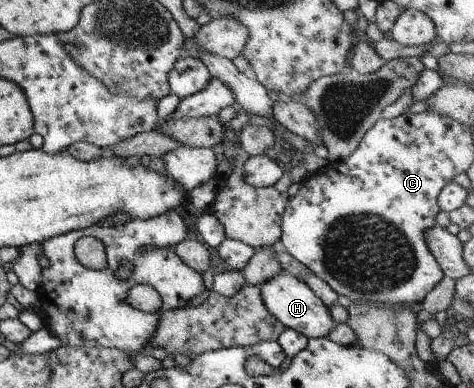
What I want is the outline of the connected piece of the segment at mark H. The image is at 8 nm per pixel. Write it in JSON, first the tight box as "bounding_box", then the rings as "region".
{"bounding_box":[257,272,334,339],"region":[[[280,272],[257,287],[266,310],[286,329],[295,330],[309,339],[310,337],[326,337],[334,327],[327,306],[322,304],[322,301],[304,281],[295,276]]]}

